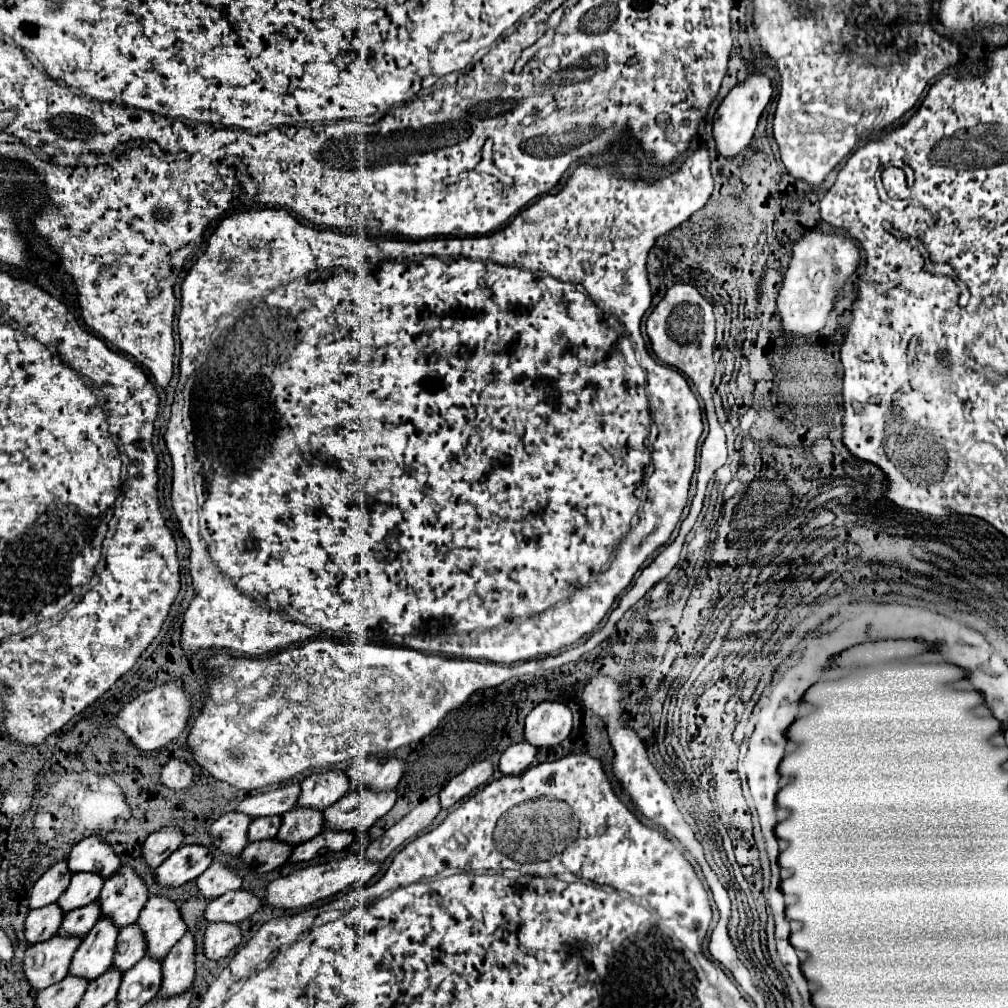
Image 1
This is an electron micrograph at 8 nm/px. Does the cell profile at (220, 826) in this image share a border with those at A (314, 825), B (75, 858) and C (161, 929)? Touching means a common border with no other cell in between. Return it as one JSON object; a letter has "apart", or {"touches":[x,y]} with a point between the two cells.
{"A":"apart","B":"apart","C":"apart"}

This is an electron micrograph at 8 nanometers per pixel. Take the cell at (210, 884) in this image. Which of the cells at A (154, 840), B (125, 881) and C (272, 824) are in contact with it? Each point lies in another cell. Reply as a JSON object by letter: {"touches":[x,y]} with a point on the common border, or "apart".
{"A":"apart","B":"apart","C":"apart"}

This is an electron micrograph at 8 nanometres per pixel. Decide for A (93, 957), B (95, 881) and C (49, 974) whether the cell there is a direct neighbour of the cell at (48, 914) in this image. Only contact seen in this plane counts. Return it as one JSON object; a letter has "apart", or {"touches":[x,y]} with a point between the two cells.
{"A":"apart","B":{"touches":[60,907]},"C":{"touches":[44,940]}}

